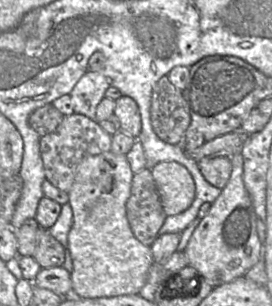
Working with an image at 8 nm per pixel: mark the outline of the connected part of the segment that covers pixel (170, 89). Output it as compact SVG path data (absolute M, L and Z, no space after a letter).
M168 76L160 78L153 88L150 117L153 130L162 141L168 144L182 145L191 117L182 91L170 82Z

